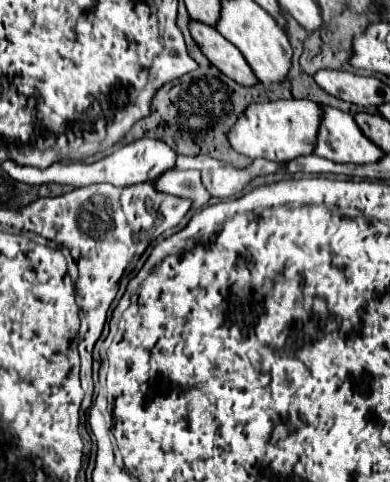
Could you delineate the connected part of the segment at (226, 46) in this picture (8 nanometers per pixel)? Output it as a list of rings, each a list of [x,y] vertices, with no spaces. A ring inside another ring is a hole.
[[[191,21],[189,29],[191,29],[191,35],[193,35],[195,43],[199,45],[201,53],[223,75],[227,75],[229,79],[237,81],[243,87],[255,87],[259,83],[257,77],[253,75],[251,67],[247,65],[247,61],[243,59],[241,51],[235,45],[231,45],[227,39],[223,39],[223,35],[217,29],[203,25],[199,21]]]

